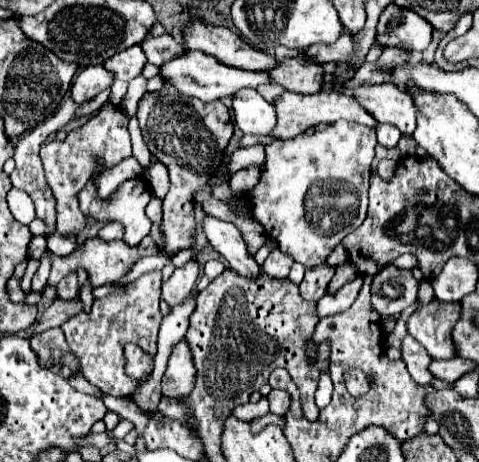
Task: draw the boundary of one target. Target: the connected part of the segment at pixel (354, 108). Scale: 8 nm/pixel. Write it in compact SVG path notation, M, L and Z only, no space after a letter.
M283 92L279 98L273 100L273 108L277 114L277 124L275 130L271 130L269 136L273 138L293 138L301 132L305 132L311 126L317 124L333 124L339 118L343 120L353 120L359 124L367 124L367 126L377 126L375 118L371 114L367 114L367 110L363 110L353 96L349 94L335 94L335 92L319 92L319 94L311 94L311 96L303 96L303 94L295 94L295 92Z

